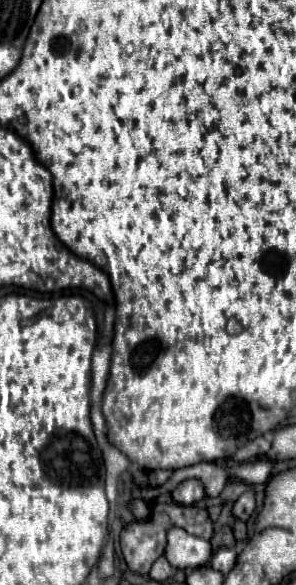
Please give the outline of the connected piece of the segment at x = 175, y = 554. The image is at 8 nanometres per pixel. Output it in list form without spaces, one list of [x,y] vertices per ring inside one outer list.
[[[170,527],[166,533],[166,559],[176,569],[196,569],[210,559],[210,543],[200,537],[192,537],[180,527]]]

